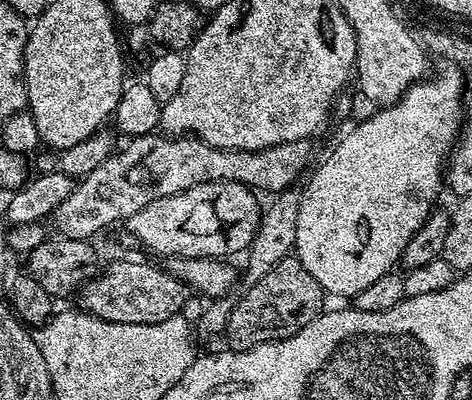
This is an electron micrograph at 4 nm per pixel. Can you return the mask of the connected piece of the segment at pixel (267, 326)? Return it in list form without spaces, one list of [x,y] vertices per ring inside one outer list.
[[[289,256],[274,264],[258,284],[247,287],[245,294],[235,299],[226,338],[236,348],[251,348],[263,342],[273,342],[279,338],[294,336],[306,324],[310,324],[325,309],[326,291],[306,272],[300,259]]]

